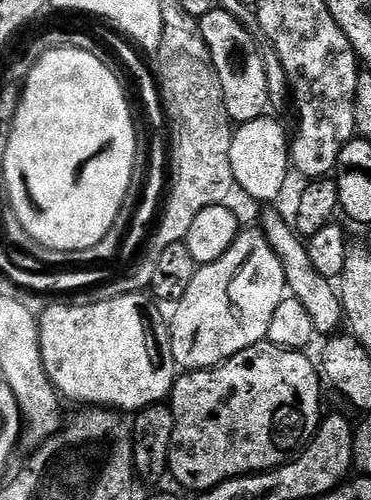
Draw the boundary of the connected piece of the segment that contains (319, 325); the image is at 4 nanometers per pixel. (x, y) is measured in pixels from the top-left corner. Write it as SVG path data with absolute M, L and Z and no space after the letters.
M267 212L263 216L261 231L265 234L269 246L273 246L273 254L277 254L277 258L281 262L281 270L285 270L288 293L294 299L299 300L301 306L305 306L305 310L309 310L309 318L313 318L316 333L338 333L340 331L339 323L342 325L345 317L343 303L339 300L336 285L321 274L317 274L317 268L313 266L313 260L309 258L309 250L304 237L295 231L292 221L288 217L286 220L279 212Z

